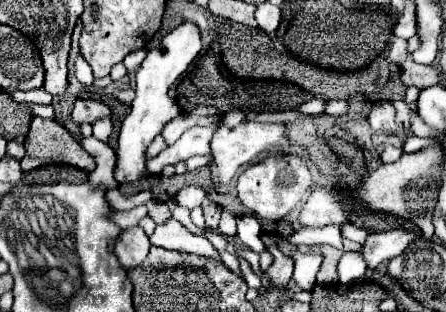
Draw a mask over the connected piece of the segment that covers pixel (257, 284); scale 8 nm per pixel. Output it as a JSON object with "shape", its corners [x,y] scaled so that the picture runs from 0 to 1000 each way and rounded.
{"shape":[[[536,827],[536,846],[540,846],[540,865],[545,865],[545,878],[549,878],[549,904],[554,904],[554,917],[558,917],[558,923],[585,923],[585,891],[567,878],[563,853],[558,853],[545,827]]]}

